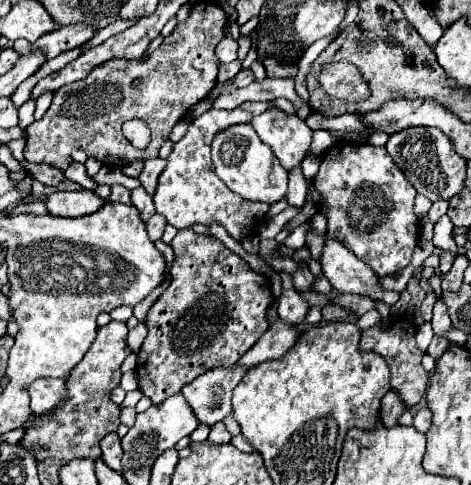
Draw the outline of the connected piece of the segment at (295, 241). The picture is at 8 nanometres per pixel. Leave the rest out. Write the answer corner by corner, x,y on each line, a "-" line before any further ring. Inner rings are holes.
311,219
304,222
301,226
295,228
284,241
284,245
290,249
297,250
305,246
305,236

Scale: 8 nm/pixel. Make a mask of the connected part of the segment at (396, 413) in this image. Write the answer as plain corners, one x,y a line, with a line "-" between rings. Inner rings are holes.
389,390
385,396
383,396
383,402
381,402
381,412
383,412
383,426
397,426
397,418
405,412
407,408
401,404
399,396

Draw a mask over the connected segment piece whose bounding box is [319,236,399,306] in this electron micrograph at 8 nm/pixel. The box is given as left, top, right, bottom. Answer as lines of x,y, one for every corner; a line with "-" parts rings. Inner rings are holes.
325,236
325,246
319,262
331,286
341,294
365,294
373,300
383,300
389,306
393,306
399,300
397,292
383,290
375,272
359,258
355,258
355,254
351,254
351,250
347,250
333,236

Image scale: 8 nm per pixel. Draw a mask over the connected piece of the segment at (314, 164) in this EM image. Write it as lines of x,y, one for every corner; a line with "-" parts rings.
311,155
305,157
301,163
303,174
309,180
312,180
314,178
319,170
319,166
320,161
314,159

